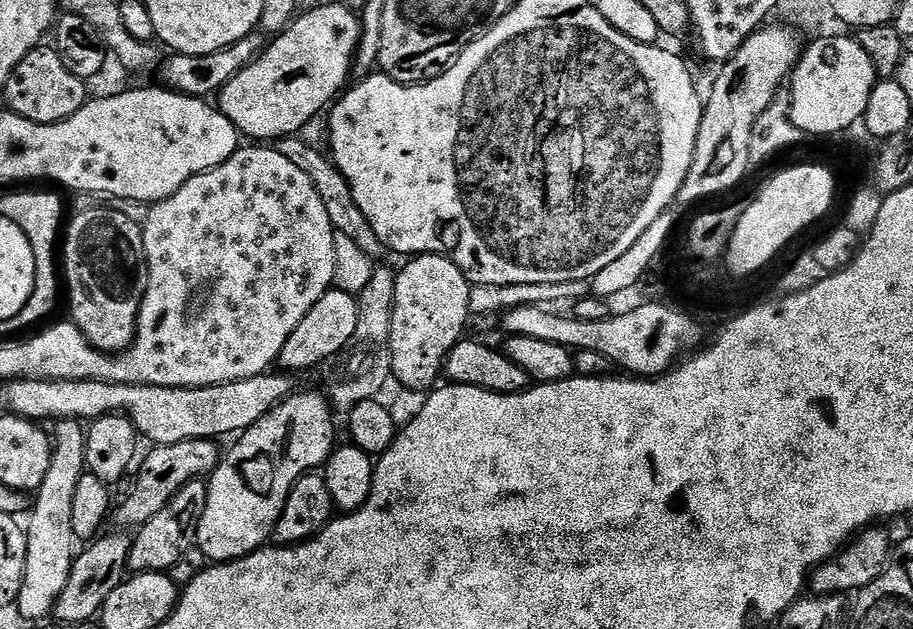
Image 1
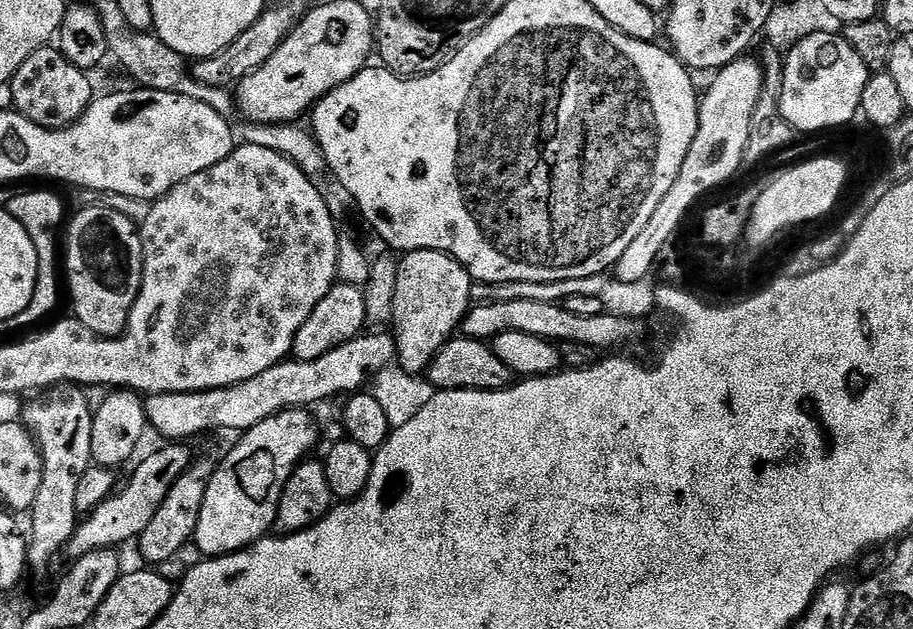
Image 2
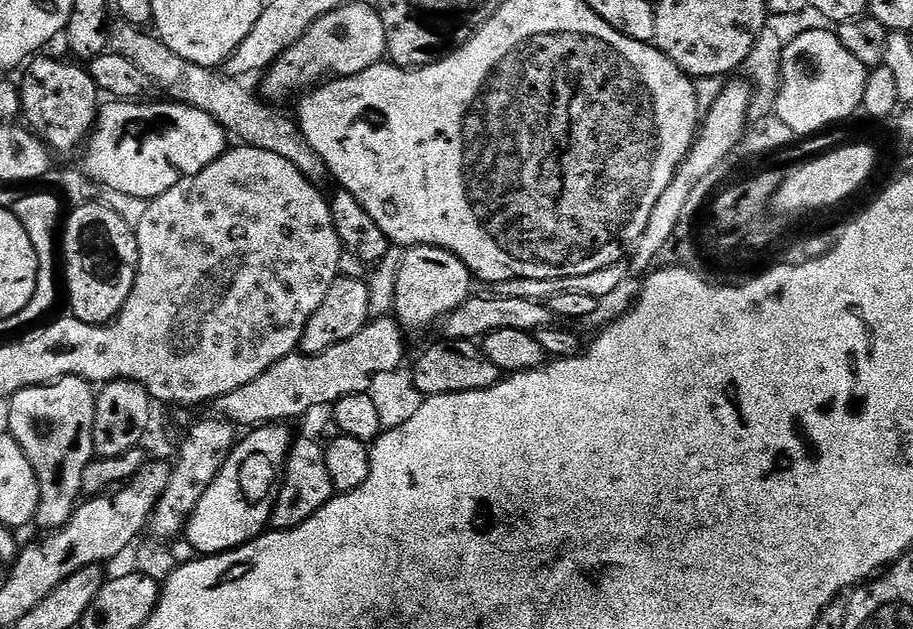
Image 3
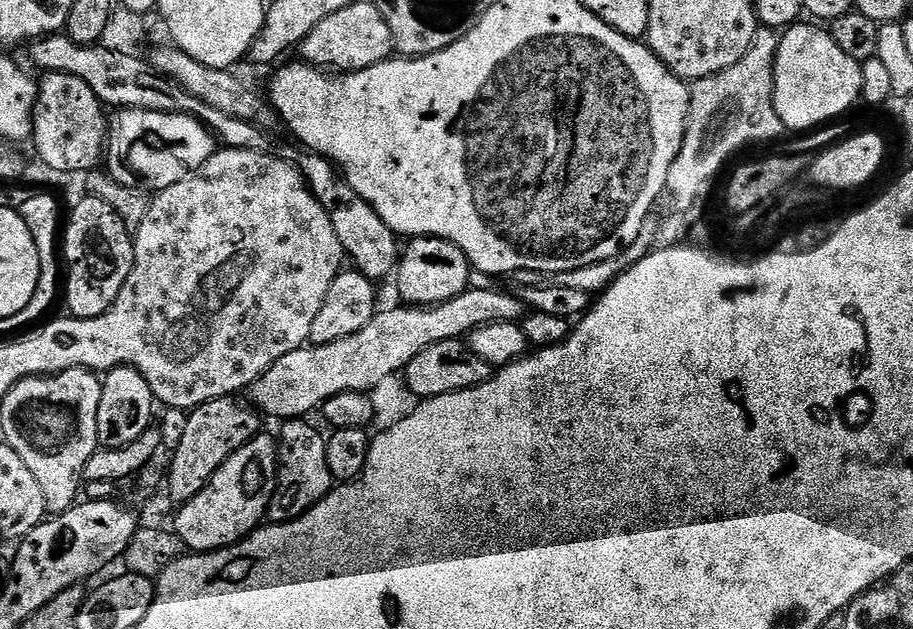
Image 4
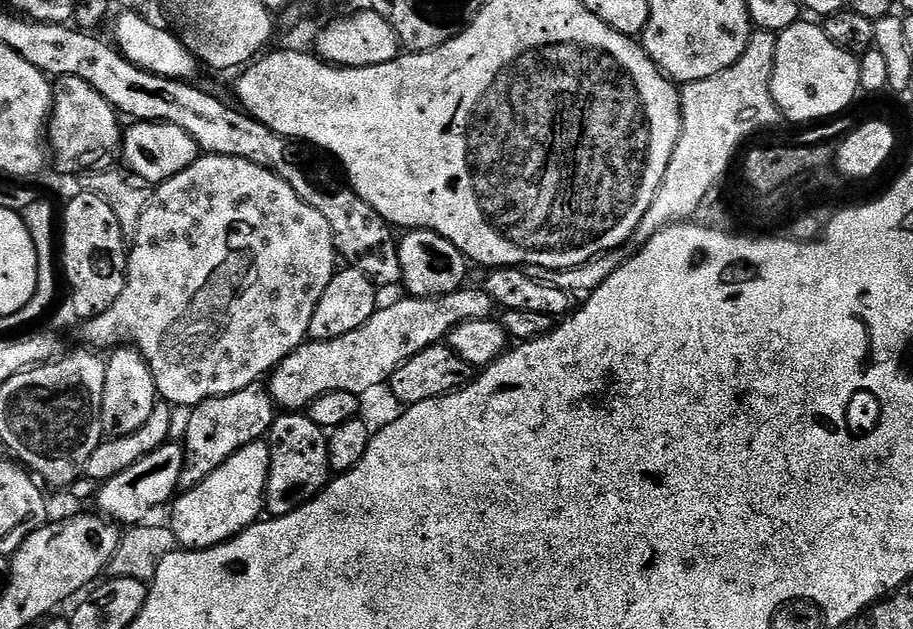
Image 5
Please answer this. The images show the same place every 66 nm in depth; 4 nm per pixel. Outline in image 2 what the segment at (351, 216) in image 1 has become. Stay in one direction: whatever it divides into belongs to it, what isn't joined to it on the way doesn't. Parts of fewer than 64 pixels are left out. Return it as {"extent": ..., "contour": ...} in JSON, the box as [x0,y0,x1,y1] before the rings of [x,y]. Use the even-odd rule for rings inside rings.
{"extent":[234,118,354,218],"contour":[[[247,118],[241,119],[241,121],[241,124],[237,123],[234,128],[237,137],[243,143],[274,150],[274,154],[282,154],[282,158],[294,162],[294,166],[298,166],[298,170],[302,170],[302,174],[306,174],[306,178],[310,178],[310,186],[314,186],[314,190],[318,190],[318,194],[322,194],[322,202],[326,202],[326,210],[330,210],[332,216],[343,218],[348,211],[353,211],[354,205],[350,190],[346,190],[346,186],[342,186],[341,180],[338,179],[338,174],[334,174],[334,170],[330,170],[330,162],[326,162],[326,154],[322,154],[322,146],[305,125],[305,129],[303,128],[303,123],[253,124]]]}

